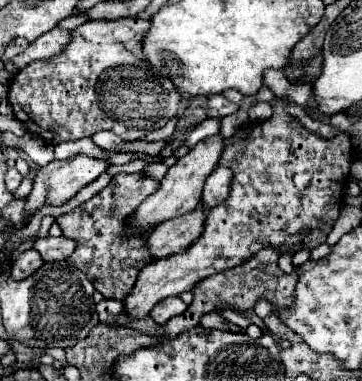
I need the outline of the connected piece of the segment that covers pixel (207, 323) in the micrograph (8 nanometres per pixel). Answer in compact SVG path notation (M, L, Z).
M214 310L201 318L201 322L199 324L204 329L219 329L230 331L230 329L226 326L226 320L220 315L220 310Z

